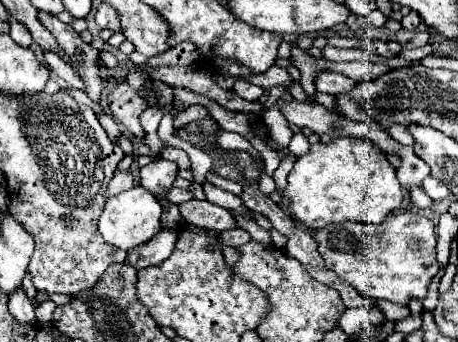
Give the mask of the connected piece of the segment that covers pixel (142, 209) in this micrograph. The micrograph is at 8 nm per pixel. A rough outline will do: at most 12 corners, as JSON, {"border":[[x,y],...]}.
{"border":[[143,186],[107,200],[105,242],[131,250],[161,230],[163,208]]}

